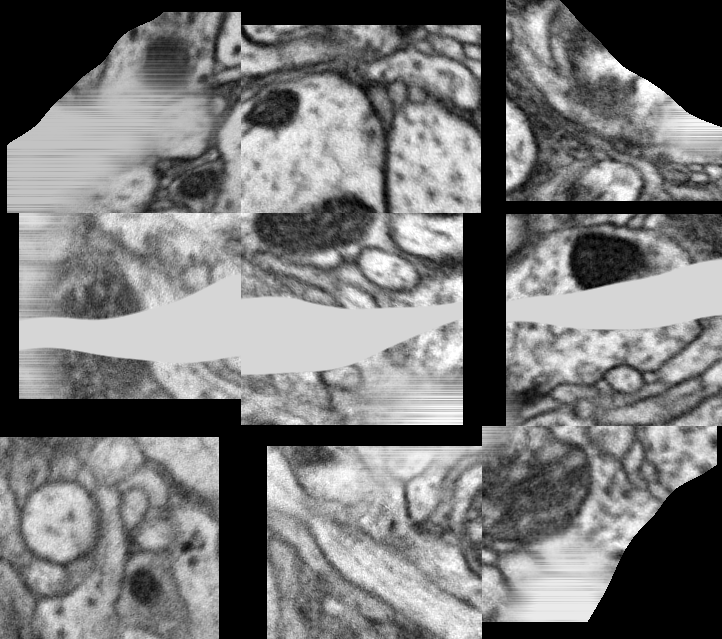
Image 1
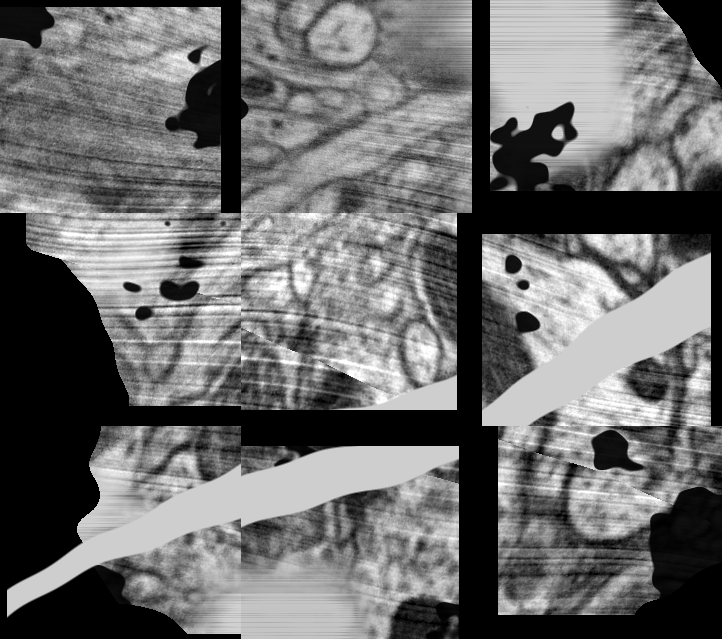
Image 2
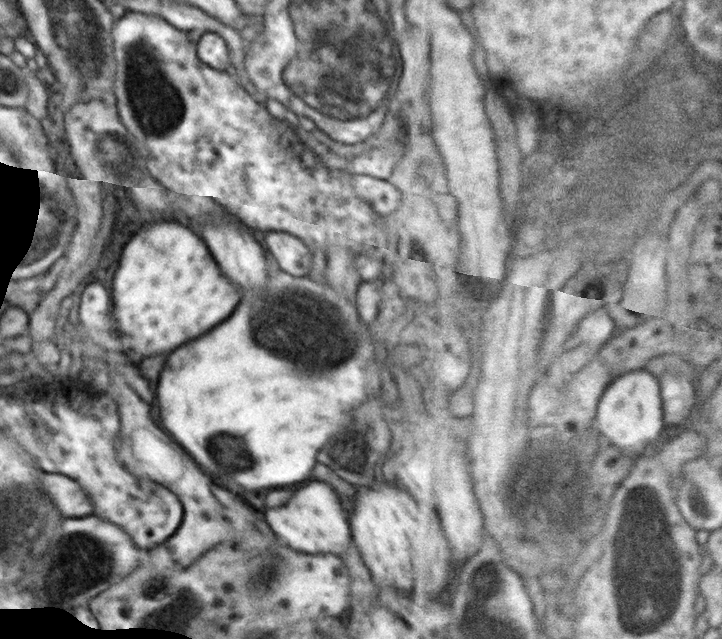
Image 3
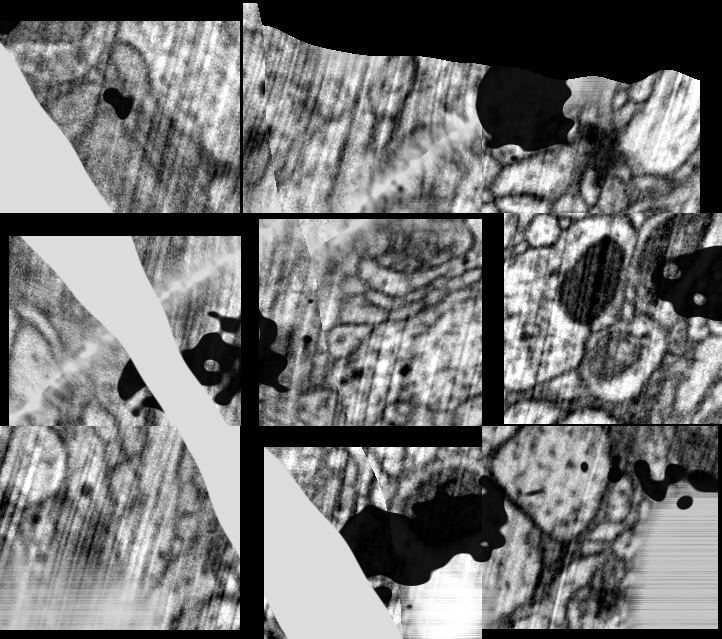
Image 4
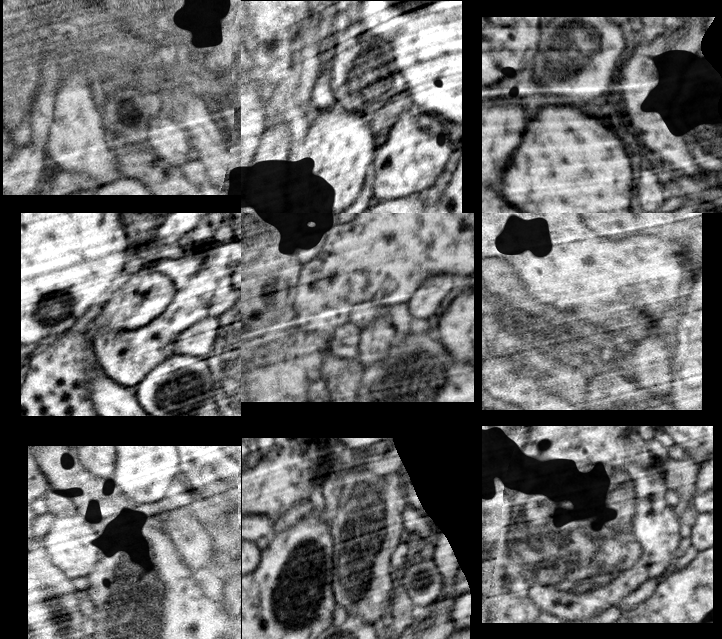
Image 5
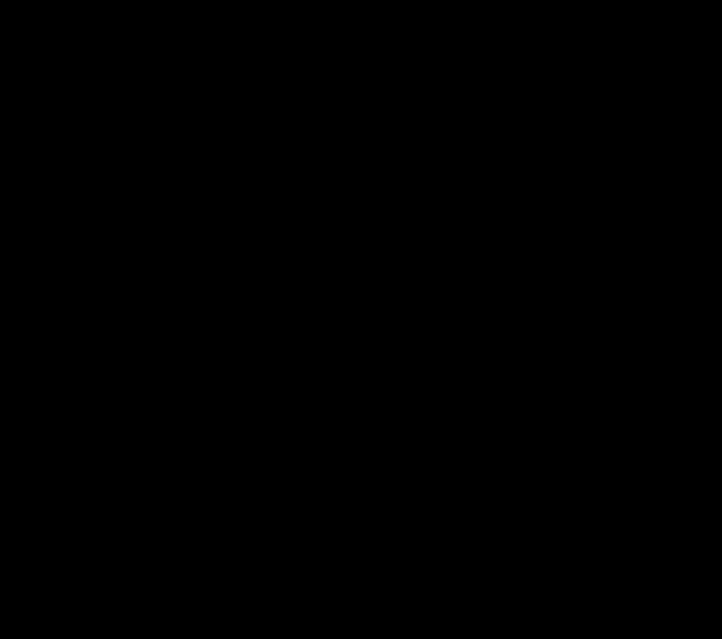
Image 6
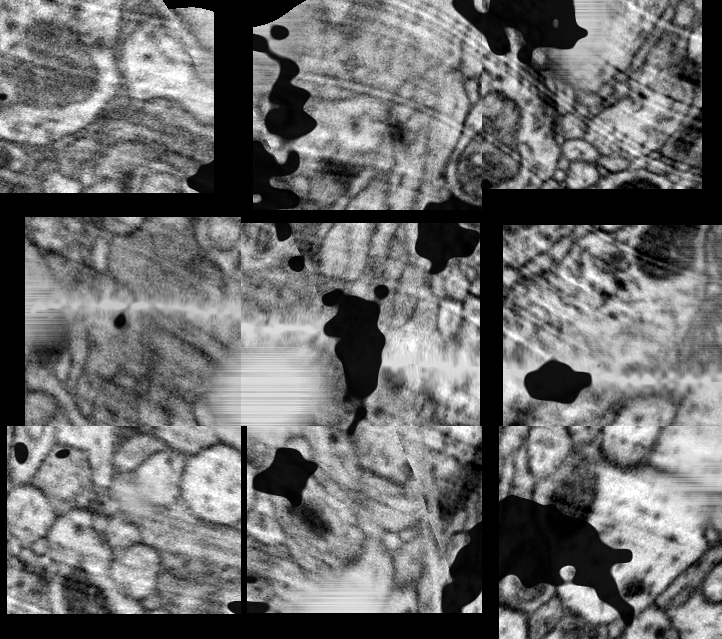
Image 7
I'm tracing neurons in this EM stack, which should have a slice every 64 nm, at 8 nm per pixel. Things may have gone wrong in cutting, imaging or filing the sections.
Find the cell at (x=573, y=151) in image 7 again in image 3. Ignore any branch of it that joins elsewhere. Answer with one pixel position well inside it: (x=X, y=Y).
(x=182, y=16)

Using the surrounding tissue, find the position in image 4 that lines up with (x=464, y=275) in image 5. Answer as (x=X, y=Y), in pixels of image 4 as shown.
(x=519, y=390)

